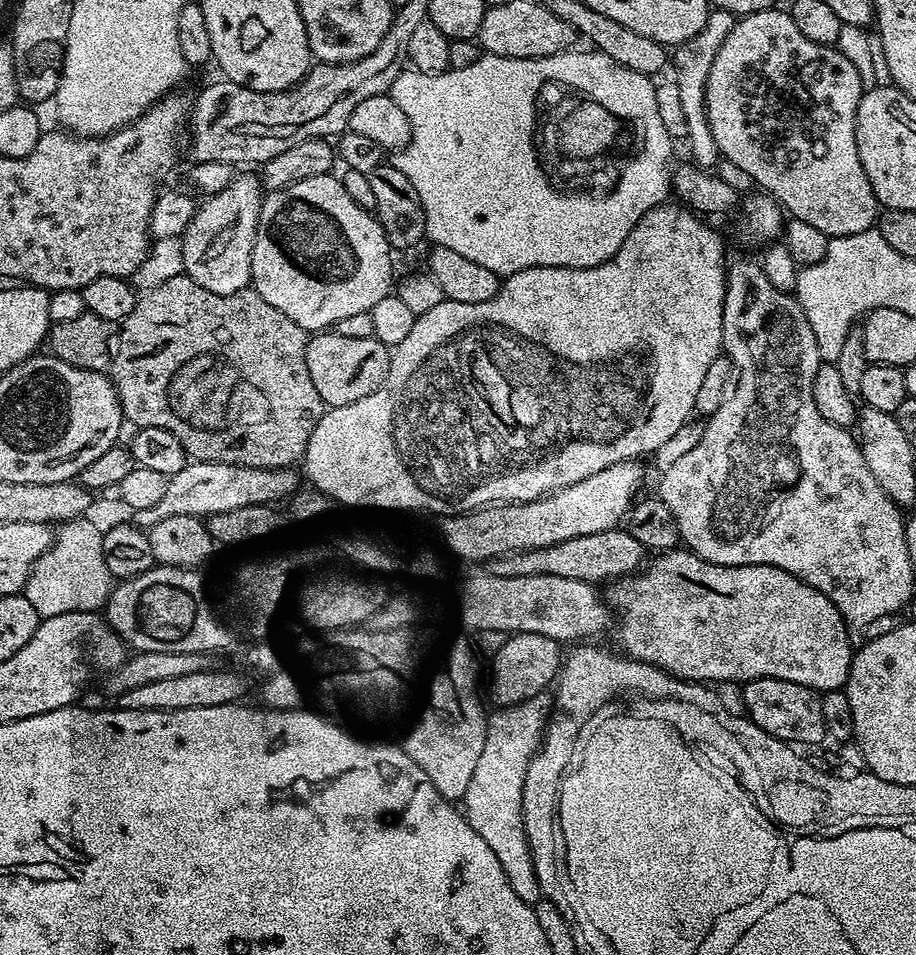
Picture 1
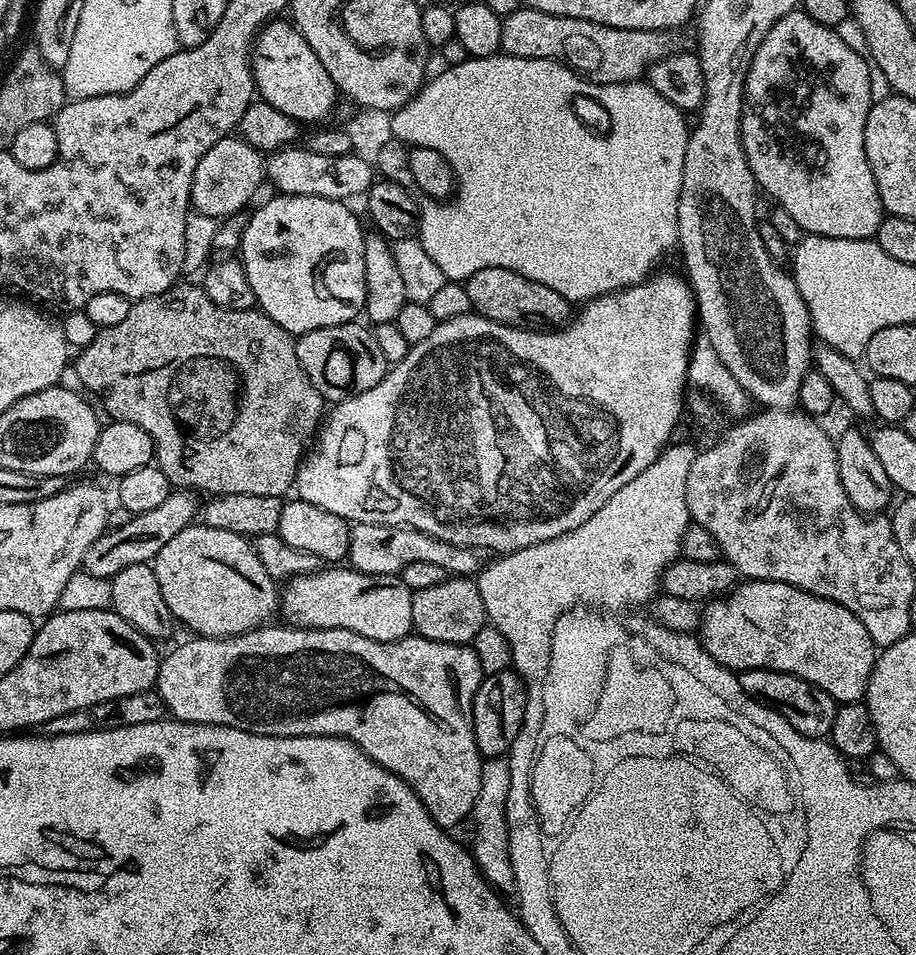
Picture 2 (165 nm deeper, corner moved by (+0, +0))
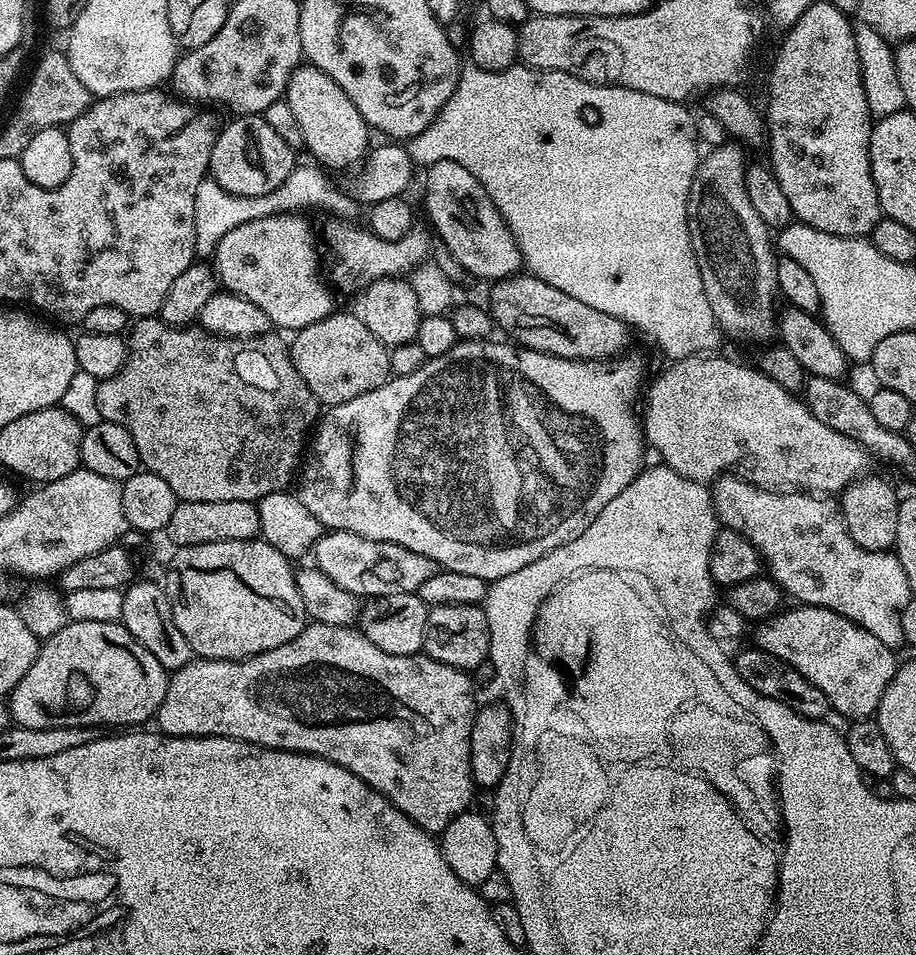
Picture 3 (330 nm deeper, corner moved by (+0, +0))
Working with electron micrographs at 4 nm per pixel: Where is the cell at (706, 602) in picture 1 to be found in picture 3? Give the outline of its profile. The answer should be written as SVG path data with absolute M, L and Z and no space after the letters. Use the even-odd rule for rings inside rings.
M813 604L794 607L790 612L781 611L771 617L772 629L762 640L764 649L794 666L798 674L818 686L826 694L833 713L848 716L849 721L875 717L882 694L896 673L897 653L886 642L878 642L870 630L834 610Z

